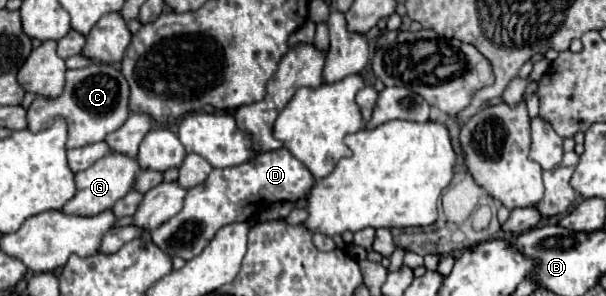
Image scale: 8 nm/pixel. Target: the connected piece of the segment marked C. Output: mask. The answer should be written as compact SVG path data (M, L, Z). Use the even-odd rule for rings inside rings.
M92 63L84 69L70 69L66 71L66 83L64 91L58 99L46 99L36 97L26 113L28 129L32 133L44 131L52 127L56 117L66 119L68 123L68 149L86 147L98 141L104 141L104 137L112 131L116 131L124 119L128 119L128 83L118 67L106 65L106 63Z

